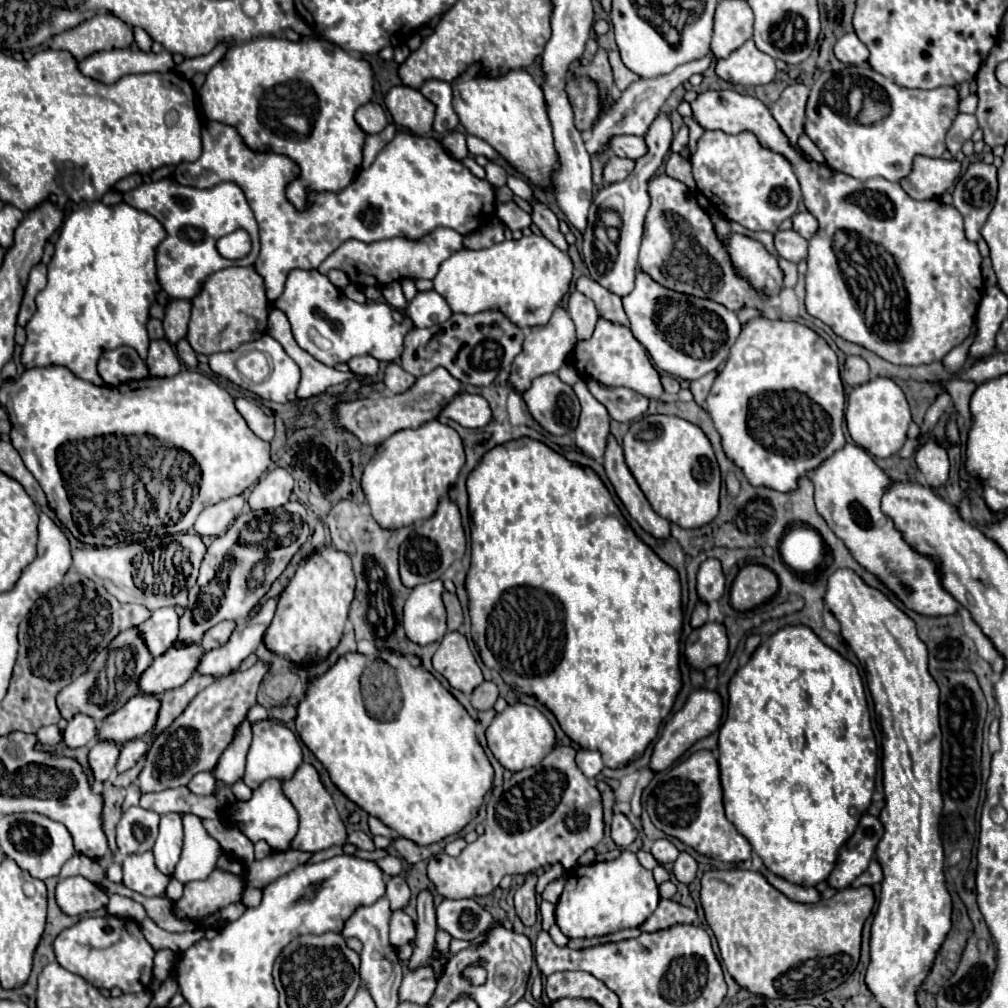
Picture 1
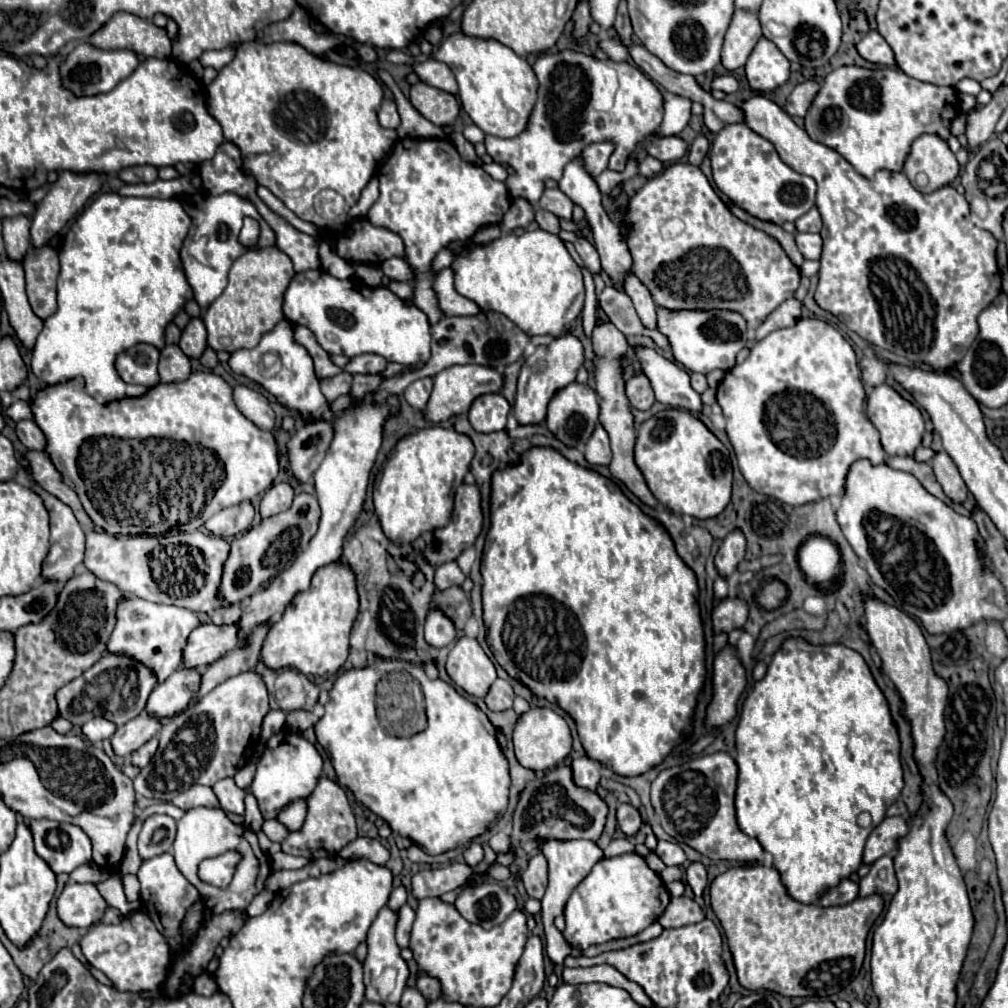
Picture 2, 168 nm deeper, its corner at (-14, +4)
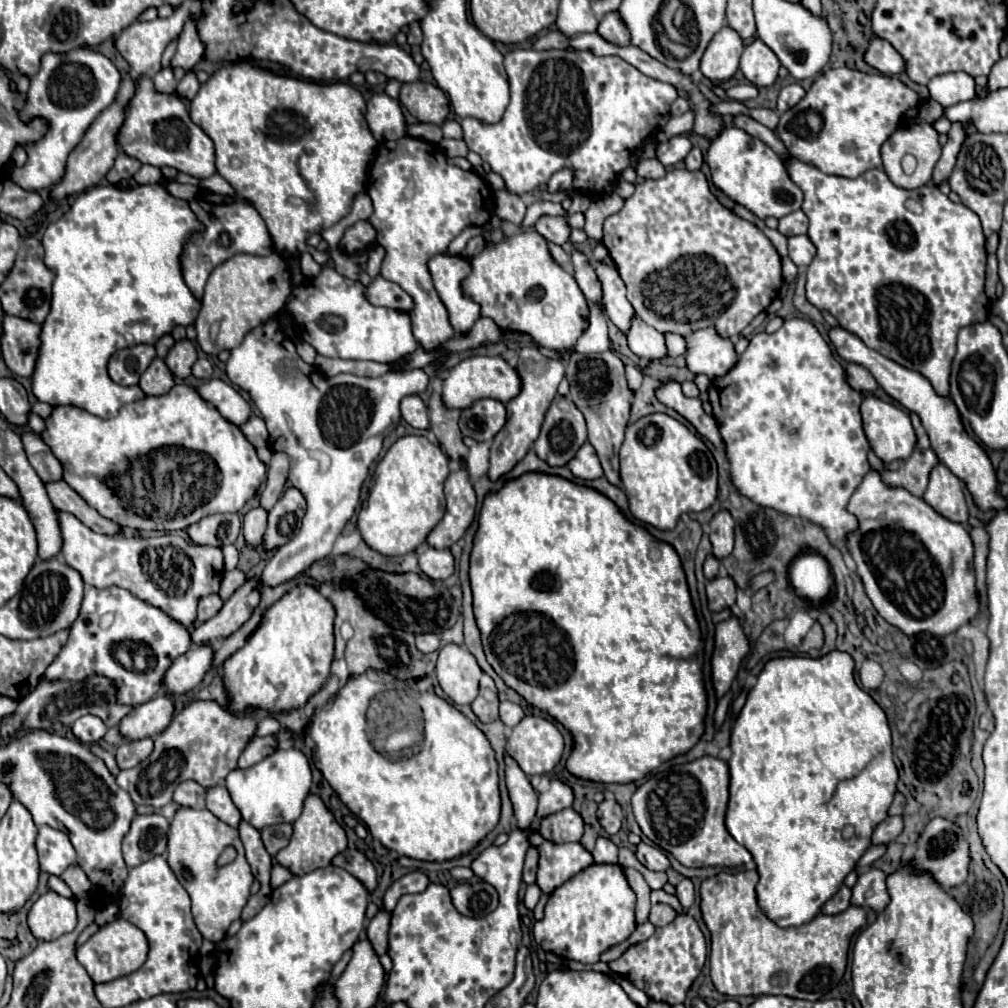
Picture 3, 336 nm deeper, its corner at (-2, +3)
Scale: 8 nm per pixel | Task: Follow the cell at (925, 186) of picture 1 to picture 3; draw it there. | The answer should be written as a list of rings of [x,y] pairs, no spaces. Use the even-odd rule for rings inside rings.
[[[916,123],[916,125],[904,125],[900,127],[884,145],[882,145],[882,163],[884,163],[884,171],[888,173],[888,177],[892,179],[892,183],[900,189],[918,189],[918,187],[924,187],[928,183],[932,183],[932,171],[938,163],[942,155],[942,145],[938,141],[938,131],[930,125],[930,123]],[[910,153],[916,157],[918,165],[916,165],[916,171],[906,177],[902,173],[902,167],[900,167],[900,161],[902,157]]]

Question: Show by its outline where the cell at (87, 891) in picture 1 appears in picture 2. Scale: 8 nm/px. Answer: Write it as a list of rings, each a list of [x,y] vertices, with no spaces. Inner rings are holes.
[[[68,882],[56,902],[56,914],[70,928],[90,928],[102,920],[106,906],[94,884]]]

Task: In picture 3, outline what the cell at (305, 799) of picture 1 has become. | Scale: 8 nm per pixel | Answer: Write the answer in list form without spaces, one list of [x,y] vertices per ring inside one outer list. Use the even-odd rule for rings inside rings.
[[[308,795],[304,801],[302,815],[292,823],[292,839],[290,843],[276,853],[276,861],[284,867],[288,867],[294,875],[304,875],[320,867],[328,867],[330,859],[346,849],[346,833],[342,825],[336,821],[334,813],[324,805],[324,801],[318,795]]]

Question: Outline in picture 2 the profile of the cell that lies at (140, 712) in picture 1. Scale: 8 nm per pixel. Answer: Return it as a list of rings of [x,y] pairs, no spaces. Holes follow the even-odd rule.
[[[196,668],[176,670],[164,682],[156,684],[156,688],[148,698],[146,712],[156,714],[158,718],[166,718],[182,712],[198,692],[200,680],[202,678]]]

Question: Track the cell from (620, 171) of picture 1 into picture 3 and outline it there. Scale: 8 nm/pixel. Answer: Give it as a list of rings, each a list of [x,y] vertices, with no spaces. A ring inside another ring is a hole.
[[[644,159],[636,167],[636,175],[644,179],[660,179],[666,173],[664,165],[658,163],[658,159]]]

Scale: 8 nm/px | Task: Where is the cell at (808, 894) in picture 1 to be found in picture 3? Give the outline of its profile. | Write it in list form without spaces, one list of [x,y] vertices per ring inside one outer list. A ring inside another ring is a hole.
[[[842,885],[840,889],[838,889],[838,893],[832,897],[832,899],[828,899],[824,905],[822,905],[822,913],[826,913],[826,915],[836,915],[836,913],[842,913],[842,911],[846,911],[848,907],[850,907],[850,889],[846,887],[846,885]]]

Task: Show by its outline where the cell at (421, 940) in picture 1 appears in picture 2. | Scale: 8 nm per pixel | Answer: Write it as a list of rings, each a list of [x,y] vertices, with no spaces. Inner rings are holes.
[[[422,974],[422,976],[418,978],[416,988],[418,988],[418,992],[420,992],[428,1002],[438,1000],[438,996],[440,996],[440,982],[438,982],[436,978],[426,976],[426,974]]]

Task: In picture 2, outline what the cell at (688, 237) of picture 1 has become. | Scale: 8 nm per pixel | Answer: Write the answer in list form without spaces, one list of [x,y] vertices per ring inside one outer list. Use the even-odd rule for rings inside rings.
[[[676,162],[650,178],[630,198],[624,222],[630,226],[626,244],[634,260],[634,274],[650,290],[656,306],[666,306],[666,310],[730,310],[746,318],[748,330],[756,330],[800,284],[800,270],[790,262],[778,240],[738,220],[698,166]]]

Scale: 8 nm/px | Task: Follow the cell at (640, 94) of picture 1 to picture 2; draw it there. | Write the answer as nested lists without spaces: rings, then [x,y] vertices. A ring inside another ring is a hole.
[[[600,142],[600,144],[586,146],[586,150],[582,152],[582,162],[586,162],[586,170],[590,170],[590,174],[594,176],[606,170],[612,150],[614,150],[612,142]]]

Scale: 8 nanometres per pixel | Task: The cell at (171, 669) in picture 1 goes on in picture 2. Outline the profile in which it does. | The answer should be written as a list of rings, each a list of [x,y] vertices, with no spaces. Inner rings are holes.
[[[238,624],[234,626],[198,626],[184,648],[184,666],[200,668],[216,662],[226,652],[238,646]]]

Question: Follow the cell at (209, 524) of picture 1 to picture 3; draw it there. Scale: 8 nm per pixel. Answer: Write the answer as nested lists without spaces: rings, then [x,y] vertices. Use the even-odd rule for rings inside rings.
[[[214,513],[188,527],[188,537],[198,545],[222,547],[234,543],[242,529],[242,521],[236,513]]]

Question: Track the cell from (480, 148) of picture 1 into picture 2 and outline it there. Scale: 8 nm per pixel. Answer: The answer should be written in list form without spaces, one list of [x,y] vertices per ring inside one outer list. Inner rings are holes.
[[[562,50],[554,54],[540,54],[532,64],[532,70],[538,78],[538,100],[532,110],[532,126],[526,126],[514,138],[498,138],[488,134],[484,140],[486,150],[494,158],[494,162],[502,162],[514,170],[514,176],[508,176],[504,180],[508,186],[508,192],[514,198],[526,198],[536,204],[544,192],[544,182],[560,180],[566,162],[578,158],[582,150],[594,142],[606,142],[606,140],[614,142],[616,148],[614,148],[614,154],[610,156],[608,168],[622,172],[634,148],[642,140],[650,138],[662,122],[662,114],[664,114],[662,94],[658,86],[650,78],[646,78],[646,74],[634,64],[598,60],[576,50]]]

